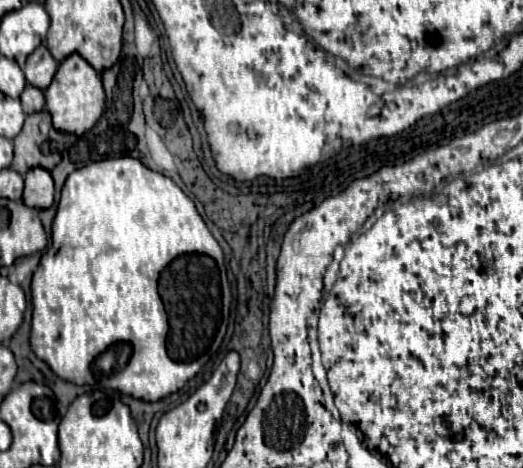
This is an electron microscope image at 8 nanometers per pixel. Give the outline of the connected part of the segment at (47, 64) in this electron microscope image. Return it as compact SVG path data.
M40 44L28 56L26 66L24 66L24 76L32 86L36 86L40 90L46 90L48 84L52 82L52 76L56 74L56 68L58 68L58 62L52 58L48 48L44 44Z

